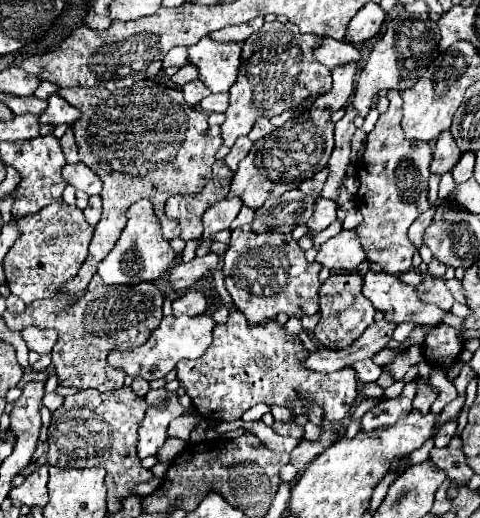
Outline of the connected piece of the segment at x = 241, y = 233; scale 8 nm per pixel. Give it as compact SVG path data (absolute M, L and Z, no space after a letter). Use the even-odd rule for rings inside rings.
M242 225L232 231L222 273L236 307L246 315L248 325L256 327L272 321L278 313L286 313L288 317L314 315L318 311L320 269L320 263L306 261L302 247L292 235L252 233L250 225Z

